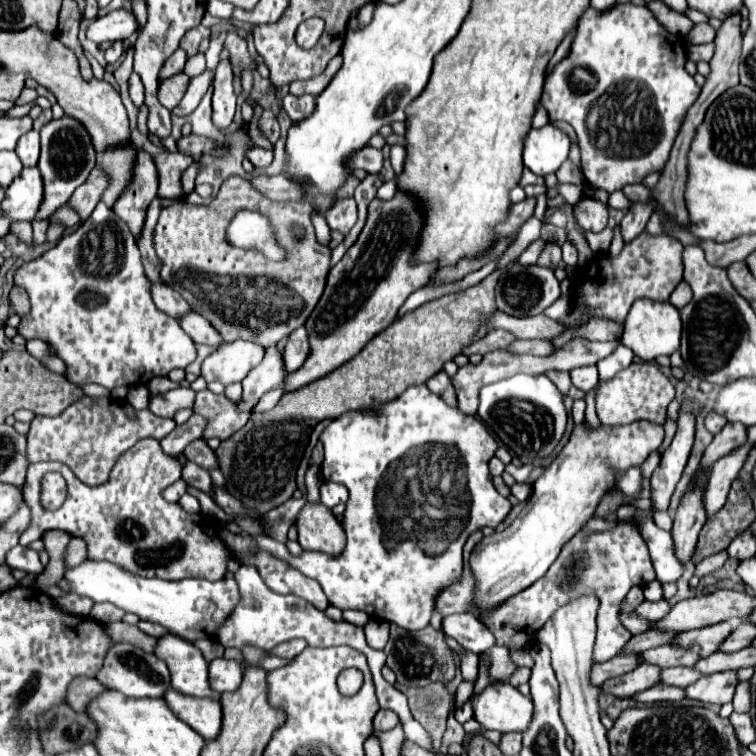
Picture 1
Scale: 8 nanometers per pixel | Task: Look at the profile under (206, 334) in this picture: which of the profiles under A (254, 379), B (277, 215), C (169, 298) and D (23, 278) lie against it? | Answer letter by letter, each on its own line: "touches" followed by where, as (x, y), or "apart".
A: apart
B: touches (209, 323)
C: touches (182, 312)
D: touches (185, 331)

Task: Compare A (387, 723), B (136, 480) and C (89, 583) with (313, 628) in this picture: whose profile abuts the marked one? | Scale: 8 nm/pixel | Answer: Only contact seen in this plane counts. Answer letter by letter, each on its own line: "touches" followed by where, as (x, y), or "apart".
A: touches (393, 711)
B: touches (281, 593)
C: touches (231, 610)

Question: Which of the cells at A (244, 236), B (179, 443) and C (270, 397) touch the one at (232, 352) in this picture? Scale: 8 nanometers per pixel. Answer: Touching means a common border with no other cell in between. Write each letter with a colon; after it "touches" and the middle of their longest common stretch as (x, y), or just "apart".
A: apart
B: apart
C: apart

